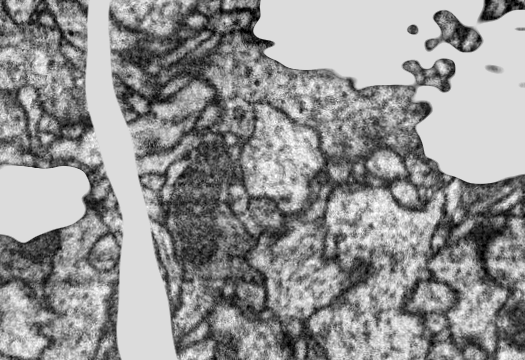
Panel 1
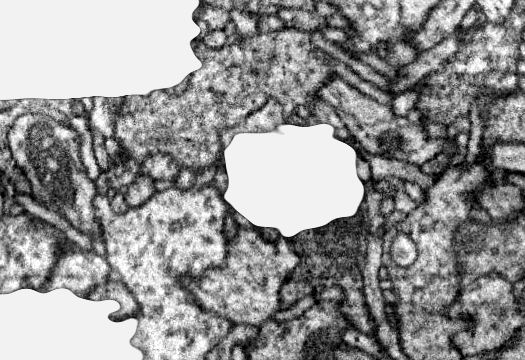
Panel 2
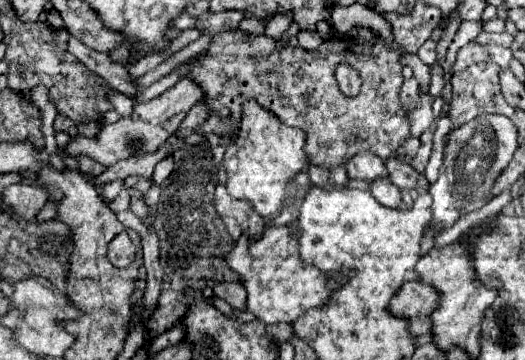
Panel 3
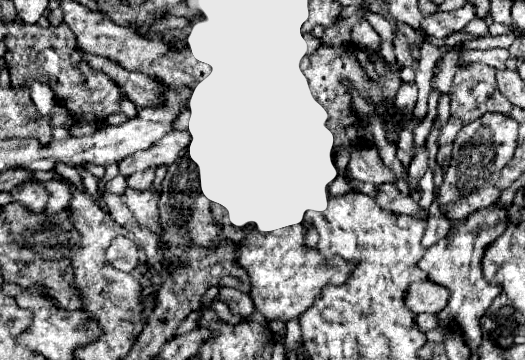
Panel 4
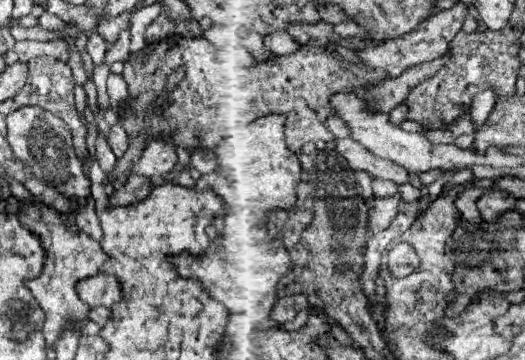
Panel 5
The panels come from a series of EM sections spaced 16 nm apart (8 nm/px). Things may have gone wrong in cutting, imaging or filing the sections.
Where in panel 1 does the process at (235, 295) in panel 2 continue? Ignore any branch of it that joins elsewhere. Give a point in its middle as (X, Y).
(298, 284)

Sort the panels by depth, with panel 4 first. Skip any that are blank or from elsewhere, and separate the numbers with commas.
4, 5, 1, 3, 2

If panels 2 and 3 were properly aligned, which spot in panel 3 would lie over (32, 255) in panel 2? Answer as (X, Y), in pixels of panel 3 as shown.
(492, 255)

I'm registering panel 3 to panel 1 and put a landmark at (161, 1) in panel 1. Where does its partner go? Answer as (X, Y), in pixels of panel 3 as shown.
(148, 2)

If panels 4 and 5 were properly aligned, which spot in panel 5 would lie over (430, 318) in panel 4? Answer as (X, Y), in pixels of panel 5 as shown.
(94, 311)

